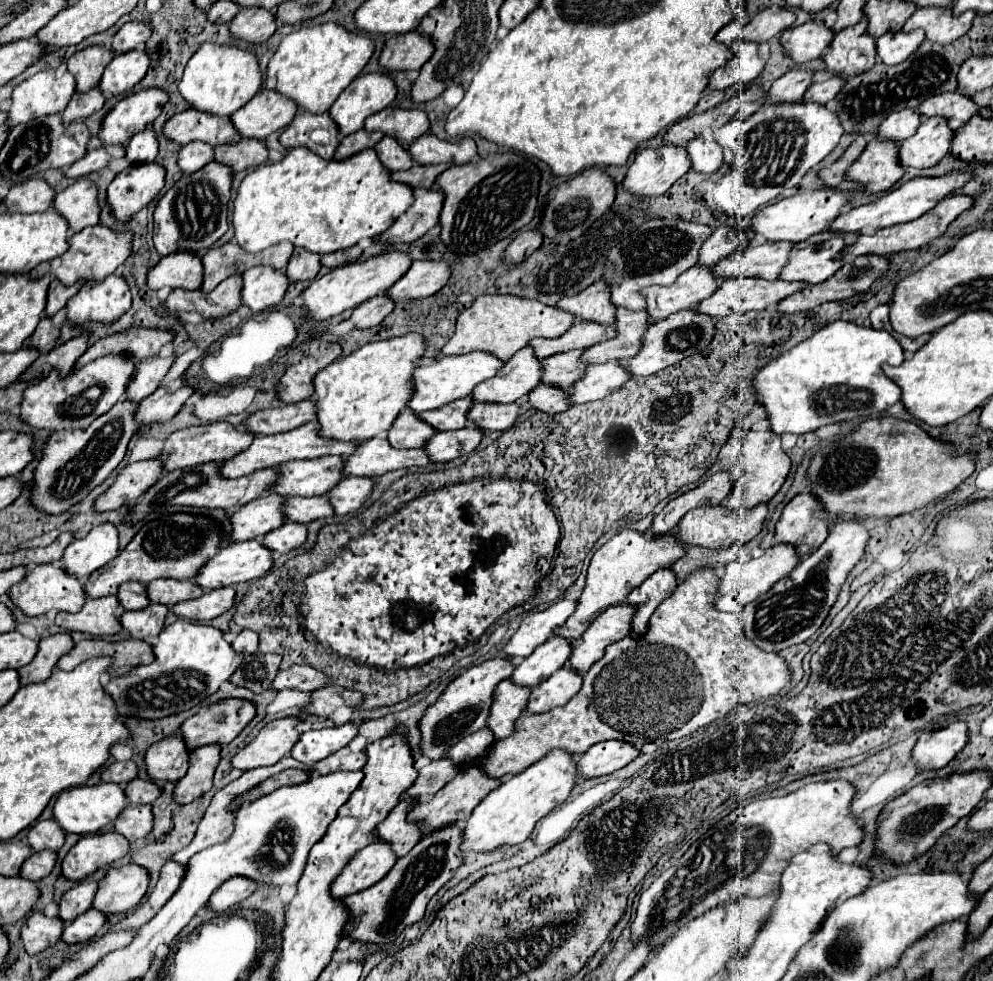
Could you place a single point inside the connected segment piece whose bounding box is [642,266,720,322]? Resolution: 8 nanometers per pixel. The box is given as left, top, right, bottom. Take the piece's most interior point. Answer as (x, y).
(694, 285)

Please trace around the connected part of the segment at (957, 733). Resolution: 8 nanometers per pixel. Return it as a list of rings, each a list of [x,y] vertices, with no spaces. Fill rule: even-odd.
[[[952,722],[946,728],[922,732],[910,758],[920,772],[944,768],[964,748],[966,740],[968,740],[966,724]]]

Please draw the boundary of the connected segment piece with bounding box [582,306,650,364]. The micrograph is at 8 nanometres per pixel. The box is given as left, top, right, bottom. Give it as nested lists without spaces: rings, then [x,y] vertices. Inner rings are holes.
[[[624,306],[618,308],[618,322],[616,330],[618,336],[600,344],[594,344],[588,348],[582,356],[582,362],[596,364],[596,362],[608,362],[608,360],[626,360],[632,358],[638,352],[638,346],[642,346],[642,334],[650,328],[646,310],[626,310]]]

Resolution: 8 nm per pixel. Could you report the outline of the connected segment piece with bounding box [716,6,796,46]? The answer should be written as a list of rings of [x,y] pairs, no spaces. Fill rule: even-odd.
[[[770,6],[762,12],[758,12],[750,21],[742,25],[736,18],[730,20],[718,34],[716,40],[730,46],[734,40],[744,40],[747,42],[768,42],[770,38],[778,36],[786,28],[794,24],[796,16],[792,10],[782,8],[782,6]]]

